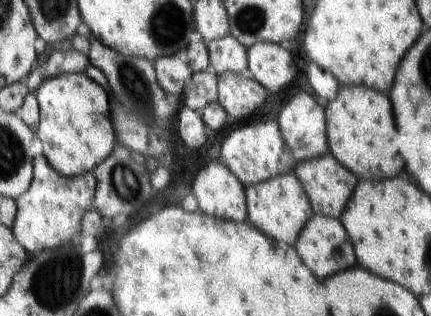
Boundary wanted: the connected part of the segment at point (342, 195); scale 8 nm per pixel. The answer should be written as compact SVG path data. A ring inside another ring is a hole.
M332 154L317 157L316 159L297 161L293 172L300 180L304 193L308 195L313 213L319 216L339 219L348 203L352 192L359 182L351 171L348 171Z

